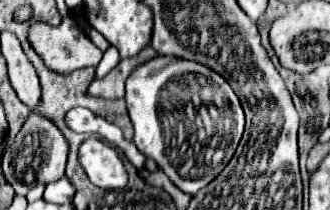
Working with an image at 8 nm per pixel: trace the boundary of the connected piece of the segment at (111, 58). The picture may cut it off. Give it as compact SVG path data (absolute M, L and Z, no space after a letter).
M108 46L108 50L104 52L100 64L96 66L96 76L94 76L94 78L104 78L104 76L118 64L118 60L120 60L118 50L116 50L114 46Z

